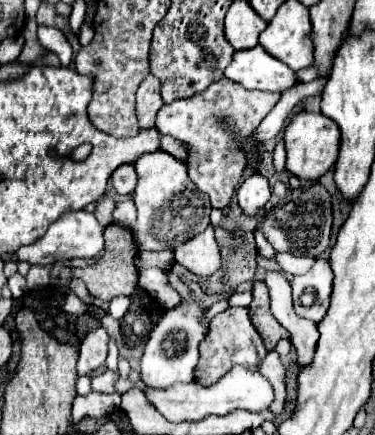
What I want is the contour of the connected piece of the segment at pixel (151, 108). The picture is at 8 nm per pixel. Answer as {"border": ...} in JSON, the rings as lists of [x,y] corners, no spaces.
{"border":[[[148,76],[136,94],[136,112],[138,122],[142,128],[154,128],[156,114],[162,108],[162,96],[160,96],[160,80],[156,76]]]}

